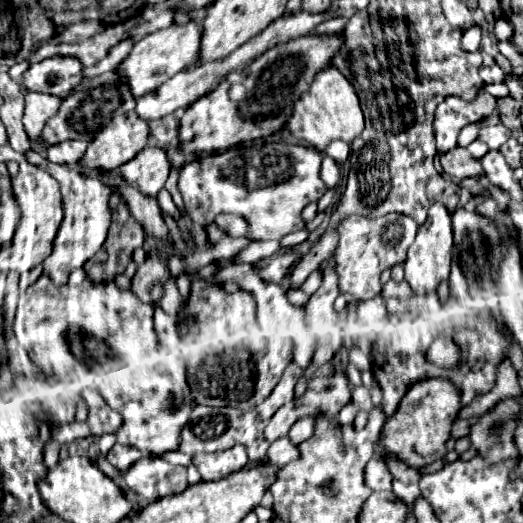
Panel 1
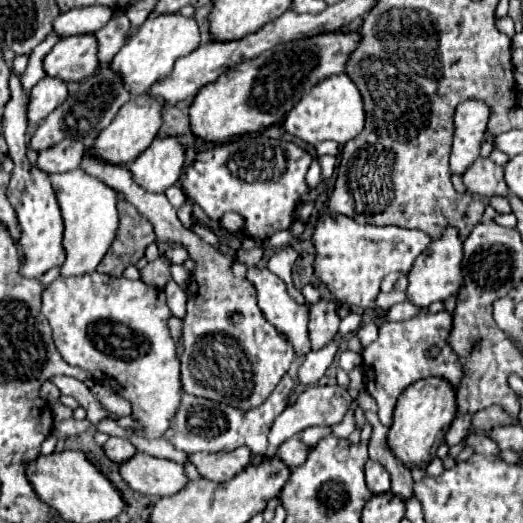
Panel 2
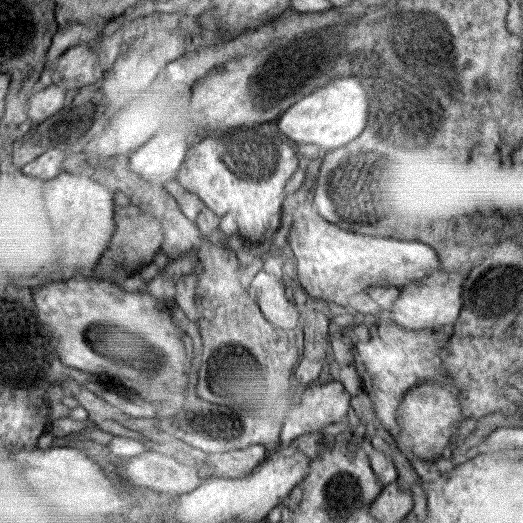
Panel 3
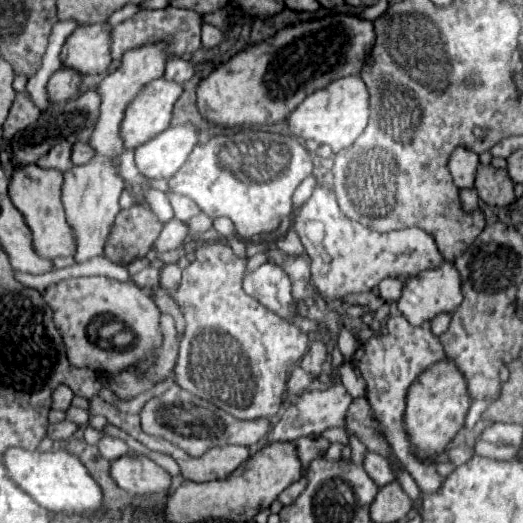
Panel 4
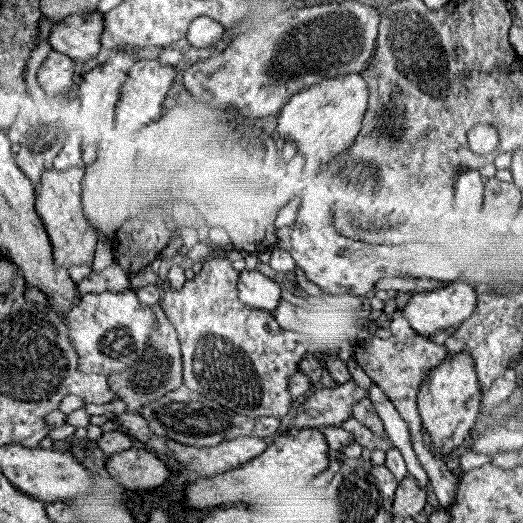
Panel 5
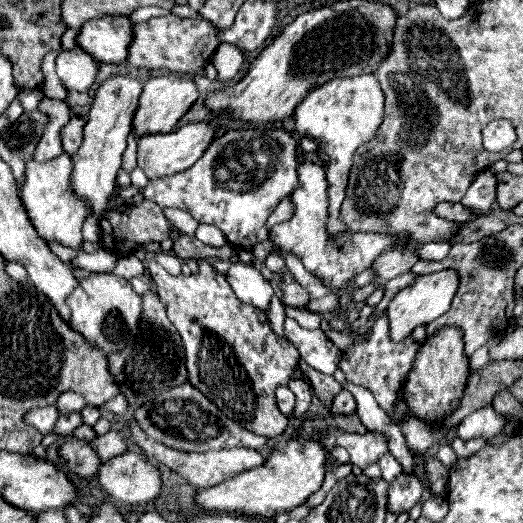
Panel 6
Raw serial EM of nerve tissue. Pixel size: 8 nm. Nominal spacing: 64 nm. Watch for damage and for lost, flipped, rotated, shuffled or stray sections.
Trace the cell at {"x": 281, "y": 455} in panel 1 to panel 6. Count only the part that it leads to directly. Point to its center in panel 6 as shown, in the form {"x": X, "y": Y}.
{"x": 340, "y": 454}

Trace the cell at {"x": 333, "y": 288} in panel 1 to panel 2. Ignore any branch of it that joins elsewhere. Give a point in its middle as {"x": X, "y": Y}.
{"x": 324, "y": 315}

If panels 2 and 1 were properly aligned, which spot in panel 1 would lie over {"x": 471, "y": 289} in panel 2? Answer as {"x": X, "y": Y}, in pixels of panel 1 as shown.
{"x": 460, "y": 286}

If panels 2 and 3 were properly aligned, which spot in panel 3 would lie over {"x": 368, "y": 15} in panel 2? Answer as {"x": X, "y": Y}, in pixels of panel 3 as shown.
{"x": 378, "y": 15}

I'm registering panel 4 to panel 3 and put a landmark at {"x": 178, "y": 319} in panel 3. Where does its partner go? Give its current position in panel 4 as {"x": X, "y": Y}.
{"x": 163, "y": 302}

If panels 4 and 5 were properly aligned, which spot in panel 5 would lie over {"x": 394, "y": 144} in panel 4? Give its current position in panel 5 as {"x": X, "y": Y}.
{"x": 381, "y": 154}

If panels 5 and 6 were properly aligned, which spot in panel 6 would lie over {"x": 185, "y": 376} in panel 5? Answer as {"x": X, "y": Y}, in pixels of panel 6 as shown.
{"x": 187, "y": 370}

